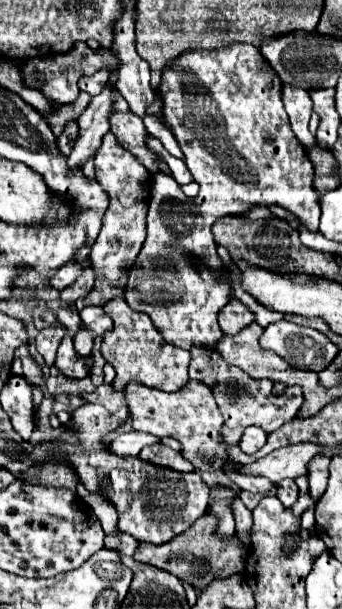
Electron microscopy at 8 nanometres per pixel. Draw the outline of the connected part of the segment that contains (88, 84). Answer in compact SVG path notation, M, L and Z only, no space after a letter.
M102 68L102 70L98 70L94 76L90 76L90 78L82 78L82 80L80 80L80 90L88 92L90 96L100 94L102 88L108 84L108 78L110 78L110 72L108 72L106 68Z

